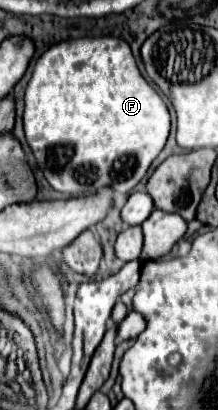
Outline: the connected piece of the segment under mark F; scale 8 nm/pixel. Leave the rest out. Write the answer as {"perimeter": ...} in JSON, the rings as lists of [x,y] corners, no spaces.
{"perimeter":[[[84,37],[50,47],[38,59],[24,99],[26,141],[46,181],[66,195],[90,195],[108,185],[116,193],[130,193],[170,133],[166,103],[140,75],[128,43],[116,37]]]}

